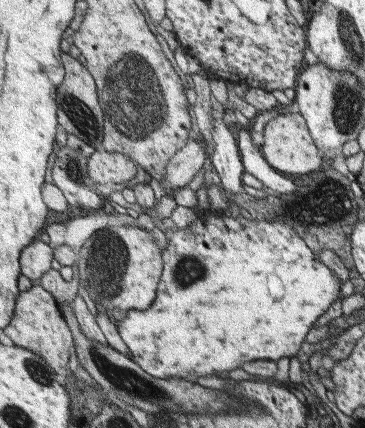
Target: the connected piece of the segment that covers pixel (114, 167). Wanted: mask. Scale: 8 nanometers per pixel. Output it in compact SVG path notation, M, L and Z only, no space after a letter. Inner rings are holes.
M96 151L89 162L91 177L97 184L127 183L137 177L138 163L126 153Z

